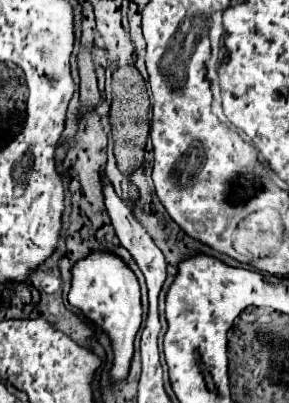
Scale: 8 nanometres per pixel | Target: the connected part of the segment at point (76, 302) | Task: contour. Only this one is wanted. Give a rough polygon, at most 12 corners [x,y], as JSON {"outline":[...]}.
{"outline":[[114,251],[74,261],[68,301],[112,345],[126,381],[143,322],[140,283]]}

